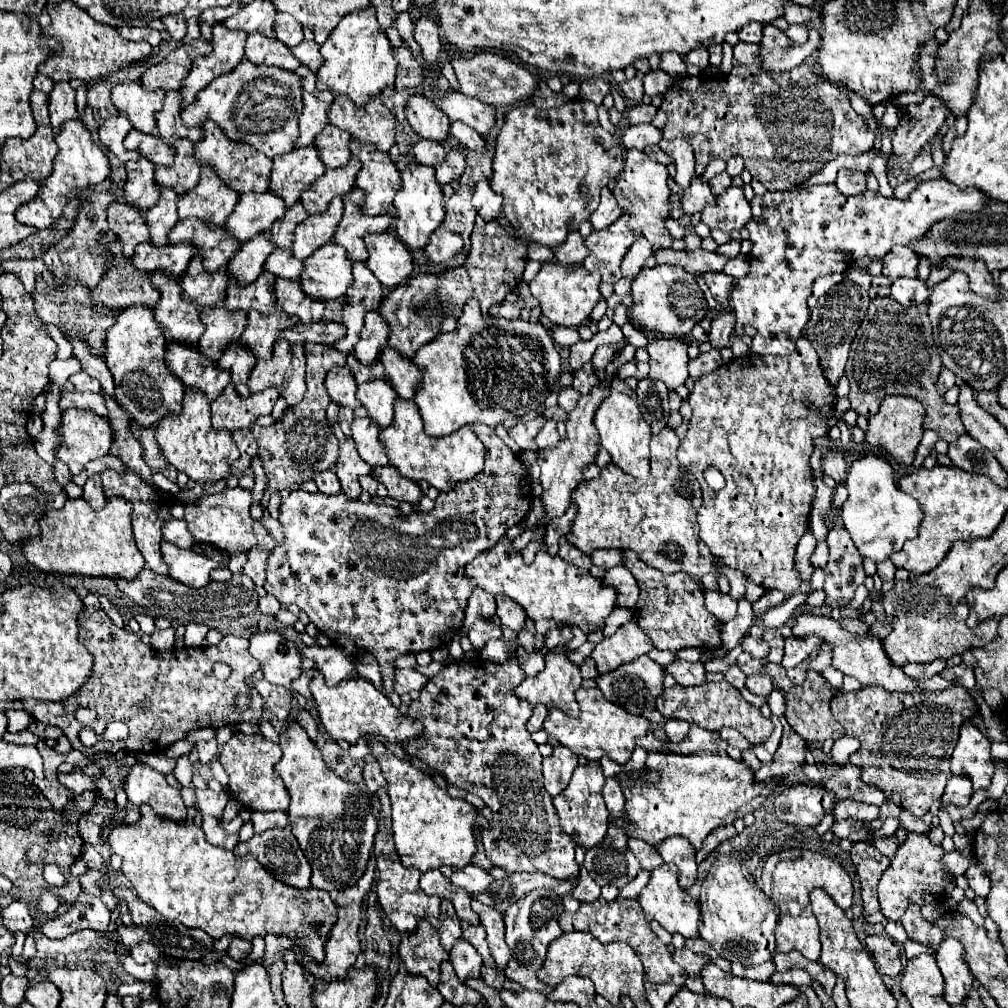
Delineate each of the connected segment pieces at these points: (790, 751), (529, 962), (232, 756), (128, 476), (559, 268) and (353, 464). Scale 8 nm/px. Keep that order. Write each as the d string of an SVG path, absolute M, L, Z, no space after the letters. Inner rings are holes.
M780 717L780 721L784 725L782 743L780 743L776 755L774 755L774 761L770 765L762 765L760 771L756 771L754 783L762 783L762 781L770 781L770 779L780 779L784 775L796 771L804 763L806 741L798 733L794 733L794 729L788 725L788 721L784 717Z
M534 889L528 895L524 895L520 901L512 903L512 907L504 913L504 923L506 923L506 943L512 947L512 957L522 963L524 967L536 971L536 961L544 961L544 953L556 937L562 935L562 929L558 925L558 917L564 913L562 897L556 895L552 889ZM526 951L542 951L542 955L526 955Z
M234 733L232 739L222 747L220 763L230 777L230 797L240 801L252 811L286 811L288 809L288 791L284 783L274 773L274 763L282 757L280 745L264 739L262 735L242 735Z
M108 469L102 473L102 487L104 487L104 495L106 497L124 497L126 501L132 503L132 531L134 531L134 539L136 545L140 549L140 553L146 559L146 565L160 575L168 573L168 567L164 565L164 559L160 557L160 527L164 525L164 521L170 519L170 509L172 509L172 499L170 495L162 493L158 487L150 487L146 485L138 475L134 475L130 469L126 469L124 475L118 475L116 471Z
M542 263L542 269L530 283L532 297L540 303L542 315L548 317L554 325L578 327L590 315L590 311L600 301L600 273L590 273L582 265L560 265L560 263Z
M334 425L334 435L340 441L340 457L338 457L338 463L336 463L336 475L340 479L342 493L348 499L358 499L360 493L362 493L358 477L370 475L372 467L366 461L360 459L354 441L350 437L344 437L344 433L340 431L338 425Z

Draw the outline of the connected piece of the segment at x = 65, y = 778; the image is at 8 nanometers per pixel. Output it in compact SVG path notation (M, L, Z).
M72 771L72 773L58 773L58 779L64 787L68 787L74 795L80 795L84 791L94 791L96 785L92 781L92 777L84 775L82 771Z

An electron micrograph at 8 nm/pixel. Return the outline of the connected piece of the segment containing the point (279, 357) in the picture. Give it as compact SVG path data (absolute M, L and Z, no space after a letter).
M278 339L268 361L258 361L250 371L248 389L252 393L276 387L288 405L298 405L304 391L304 347L288 345L288 341Z

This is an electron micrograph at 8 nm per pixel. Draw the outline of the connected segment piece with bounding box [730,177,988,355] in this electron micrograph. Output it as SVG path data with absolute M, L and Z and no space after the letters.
M932 179L920 183L908 199L896 197L882 197L880 193L866 191L854 197L846 197L838 191L834 183L828 185L810 185L810 187L792 187L788 191L766 191L764 195L756 195L750 205L752 219L746 223L750 233L752 251L750 251L750 271L746 277L738 279L732 289L732 309L736 313L736 328L734 335L744 335L744 327L752 325L758 329L756 337L752 339L752 353L758 355L788 355L796 349L796 339L802 337L802 329L808 321L808 305L806 299L810 297L812 283L818 275L832 275L844 273L854 261L864 257L882 259L890 253L894 245L910 245L912 241L920 239L936 221L944 217L954 217L960 211L974 213L986 205L984 193L978 189L960 189L948 181Z

